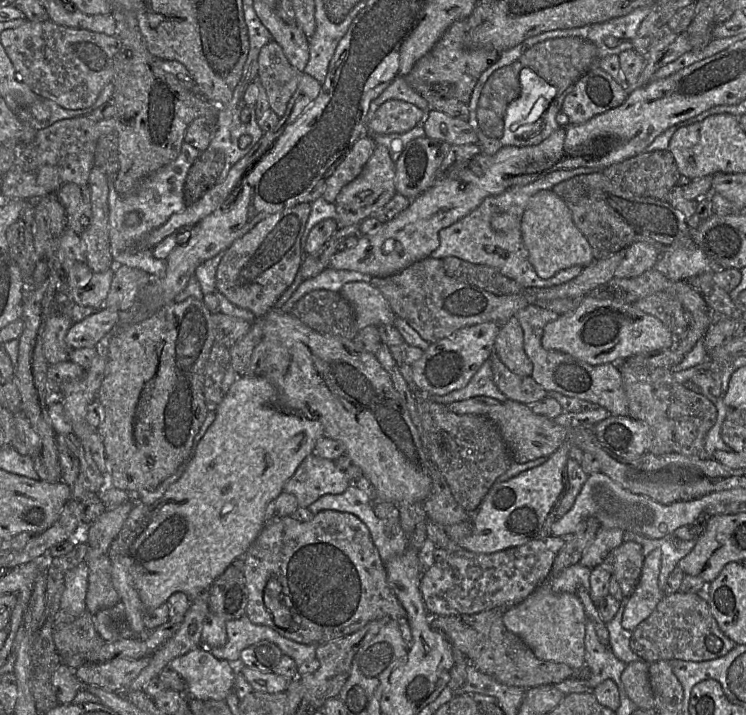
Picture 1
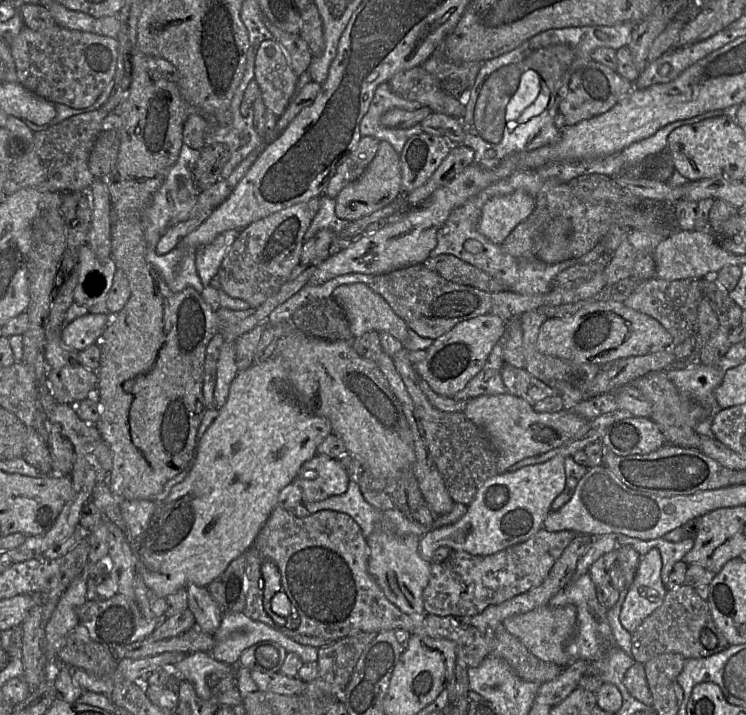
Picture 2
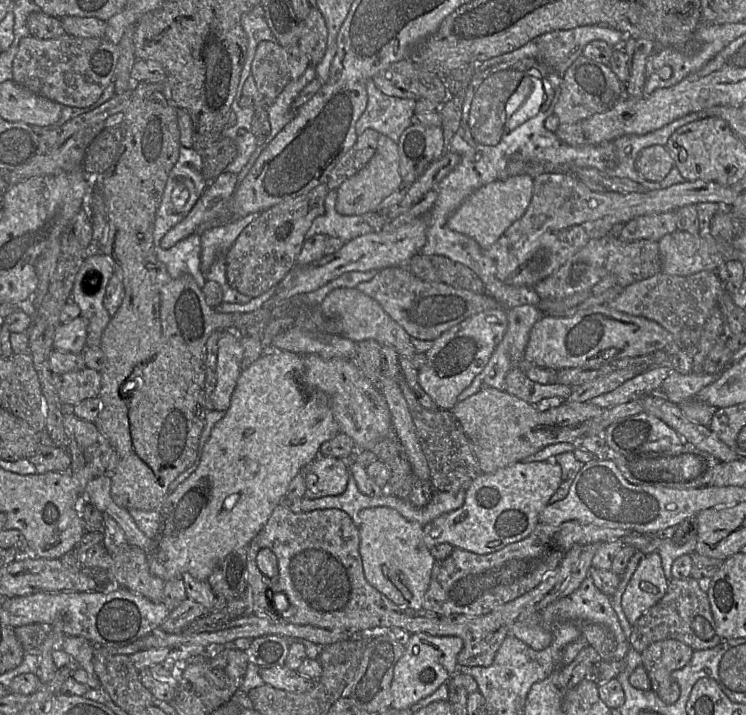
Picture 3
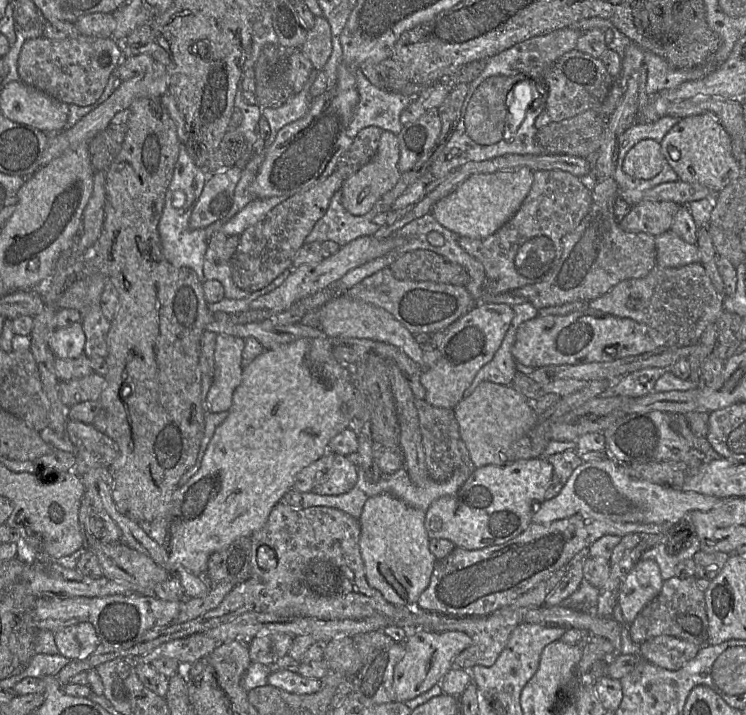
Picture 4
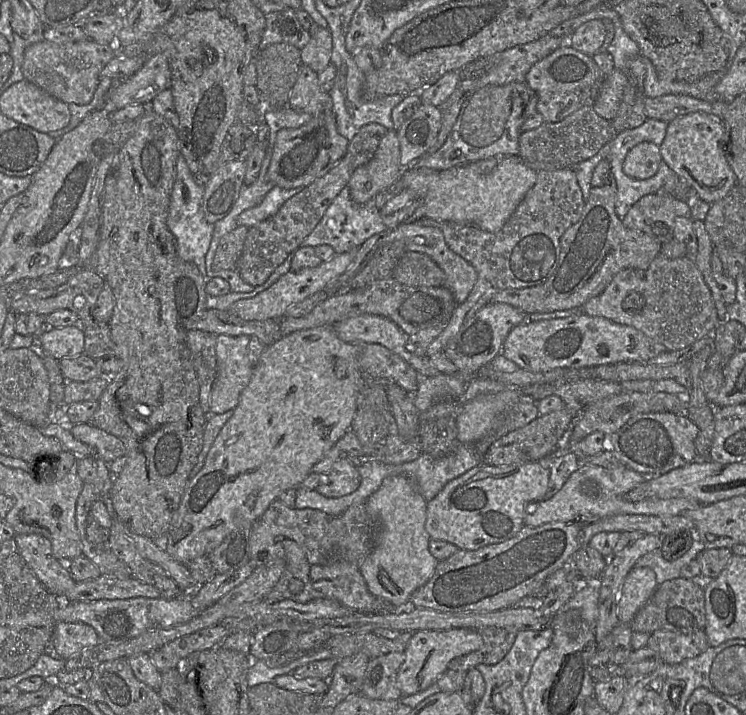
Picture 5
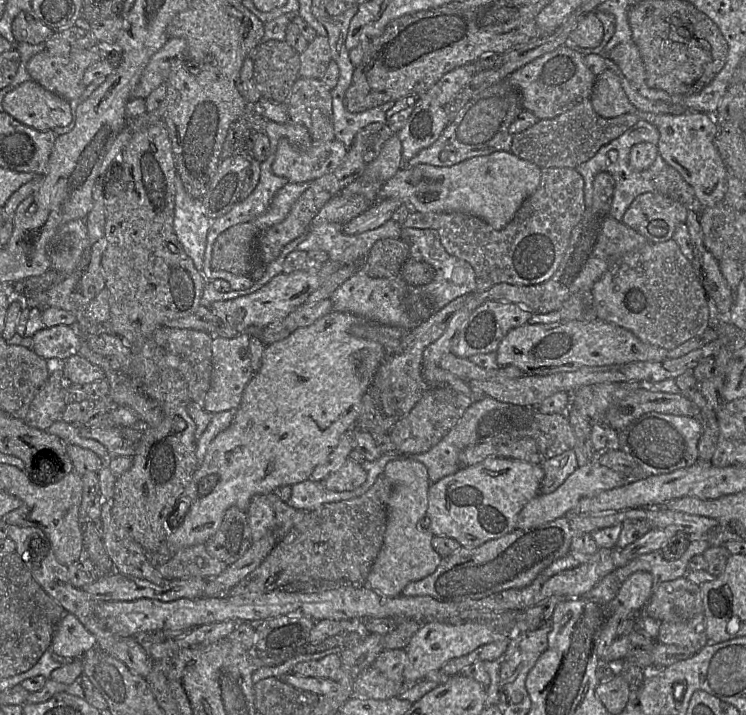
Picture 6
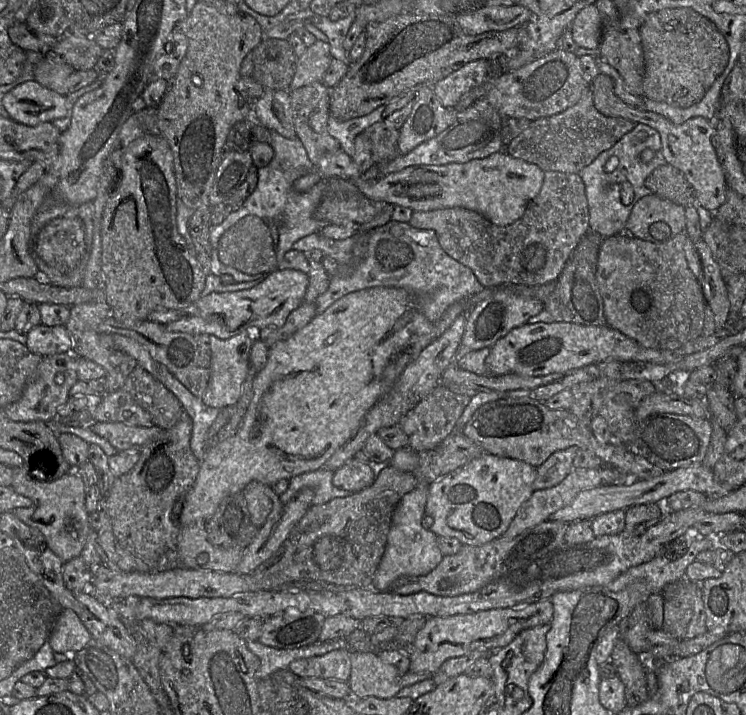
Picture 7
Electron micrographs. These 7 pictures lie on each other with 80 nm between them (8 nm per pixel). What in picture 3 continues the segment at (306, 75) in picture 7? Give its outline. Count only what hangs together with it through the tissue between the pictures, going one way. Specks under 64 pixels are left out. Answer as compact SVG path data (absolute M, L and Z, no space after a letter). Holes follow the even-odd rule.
M311 7L303 21L303 32L298 42L309 56L310 62L317 65L323 59L327 48L328 29L325 19L317 7Z

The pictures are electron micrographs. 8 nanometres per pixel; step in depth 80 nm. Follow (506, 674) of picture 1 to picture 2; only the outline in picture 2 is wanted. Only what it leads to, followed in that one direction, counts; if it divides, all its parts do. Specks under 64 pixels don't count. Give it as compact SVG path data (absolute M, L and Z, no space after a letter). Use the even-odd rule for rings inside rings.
M503 623L499 624L495 631L495 646L490 655L504 659L518 677L524 681L545 683L556 678L564 667L555 663L540 660L525 647L515 636L510 634Z

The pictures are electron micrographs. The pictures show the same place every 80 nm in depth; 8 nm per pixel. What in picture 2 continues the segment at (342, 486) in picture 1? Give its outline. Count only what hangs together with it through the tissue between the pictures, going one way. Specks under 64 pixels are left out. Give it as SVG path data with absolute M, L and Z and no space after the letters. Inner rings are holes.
M316 454L301 466L292 483L301 488L302 503L310 503L344 494L350 480L339 460Z

